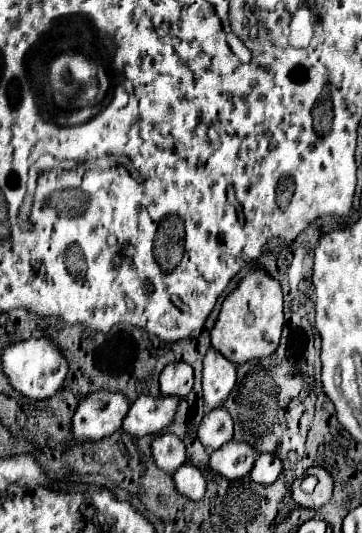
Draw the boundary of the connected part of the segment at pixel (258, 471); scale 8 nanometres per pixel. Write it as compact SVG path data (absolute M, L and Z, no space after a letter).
M260 454L258 460L254 462L248 478L250 478L250 482L268 486L280 476L280 472L282 472L282 464L274 454Z

